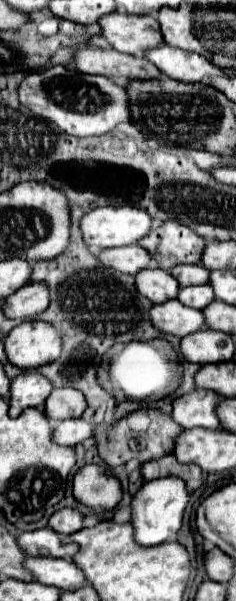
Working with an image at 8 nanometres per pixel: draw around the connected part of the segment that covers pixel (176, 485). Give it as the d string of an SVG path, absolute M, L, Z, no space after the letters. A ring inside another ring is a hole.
M162 477L156 481L146 481L132 499L132 527L136 543L142 547L154 547L164 541L174 541L182 525L188 501L190 493L186 491L186 485L184 481L180 481L180 477Z

